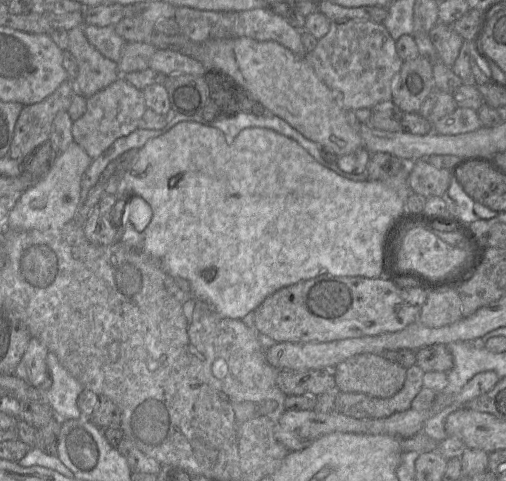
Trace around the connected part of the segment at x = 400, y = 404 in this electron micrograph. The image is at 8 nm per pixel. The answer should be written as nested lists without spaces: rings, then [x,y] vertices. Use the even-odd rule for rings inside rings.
[[[416,364],[408,368],[403,387],[388,398],[339,392],[335,398],[335,411],[356,419],[380,419],[406,411],[423,387],[424,373]]]

